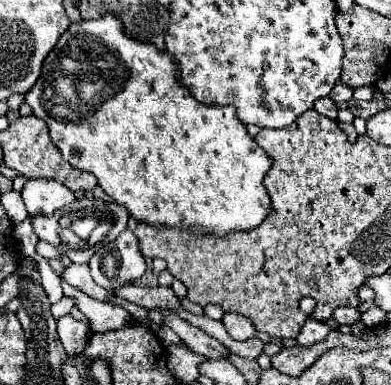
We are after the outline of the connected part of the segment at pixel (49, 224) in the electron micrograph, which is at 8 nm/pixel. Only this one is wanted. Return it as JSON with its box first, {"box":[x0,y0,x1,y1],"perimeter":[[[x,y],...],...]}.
{"box":[32,212,74,262],"perimeter":[[[56,212],[54,216],[50,216],[50,218],[44,218],[44,216],[34,216],[32,218],[32,228],[34,228],[34,232],[36,232],[36,236],[42,240],[48,240],[52,246],[56,246],[60,252],[64,252],[68,258],[70,258],[70,262],[74,262],[74,248],[68,248],[62,240],[60,240],[60,234],[58,234],[58,230],[60,230],[60,224],[58,224],[58,218],[60,218],[60,214],[62,212]]]}

